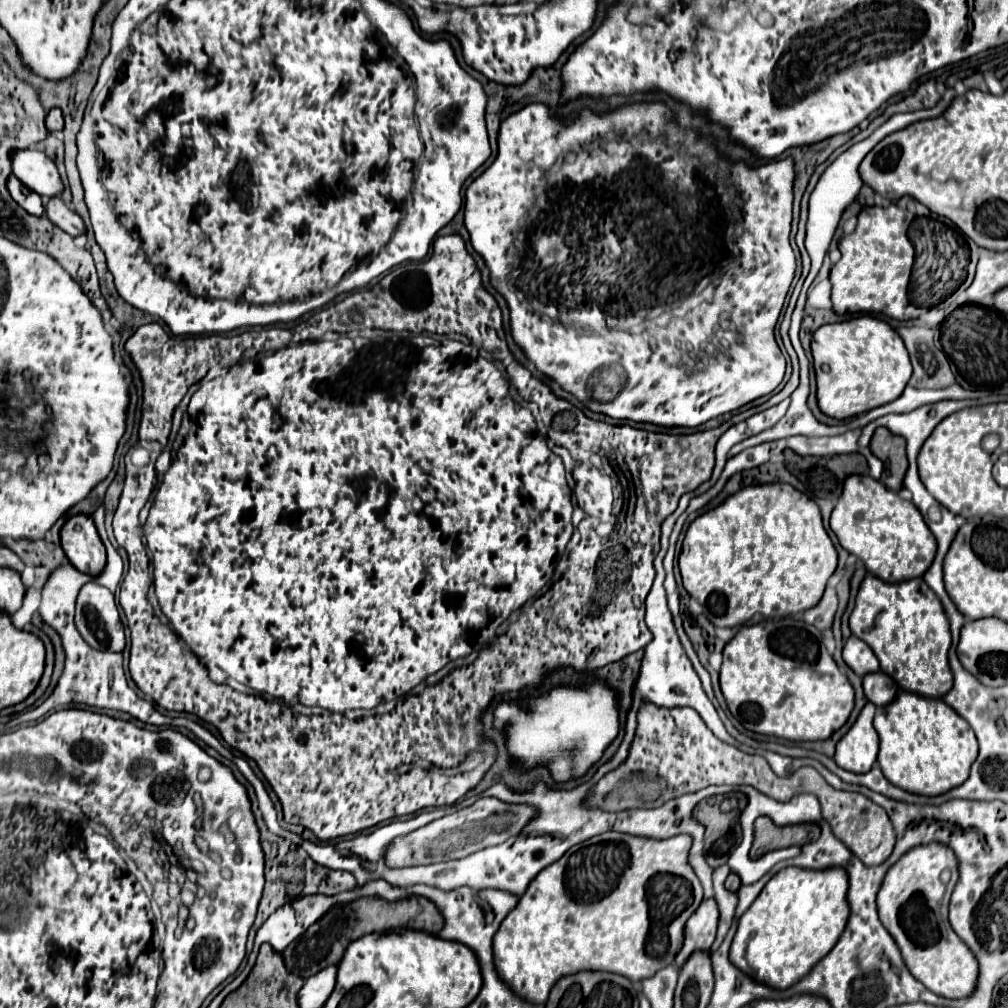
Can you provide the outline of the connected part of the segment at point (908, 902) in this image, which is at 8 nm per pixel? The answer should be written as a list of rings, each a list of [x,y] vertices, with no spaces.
[[[926,843],[904,853],[886,873],[878,891],[878,915],[894,937],[910,973],[946,999],[966,999],[978,985],[978,961],[948,923],[948,901],[960,879],[958,859],[944,843]]]

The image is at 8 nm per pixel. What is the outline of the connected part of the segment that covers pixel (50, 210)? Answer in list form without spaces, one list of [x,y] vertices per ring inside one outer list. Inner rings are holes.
[[[50,197],[44,205],[46,217],[72,237],[84,235],[84,223],[76,211],[72,211],[60,197]]]

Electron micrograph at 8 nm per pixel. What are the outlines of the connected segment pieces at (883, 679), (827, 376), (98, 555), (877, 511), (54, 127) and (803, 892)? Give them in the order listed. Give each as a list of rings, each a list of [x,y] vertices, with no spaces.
[[[876,671],[876,673],[864,675],[864,693],[870,703],[874,703],[876,707],[884,707],[896,697],[898,691],[894,681],[886,673]]]
[[[870,315],[822,325],[812,337],[812,355],[818,407],[834,419],[848,419],[898,399],[912,377],[910,355],[900,335],[888,323]]]
[[[80,513],[70,517],[64,523],[60,537],[64,553],[74,567],[80,567],[80,571],[88,575],[98,575],[104,569],[106,549],[90,515]]]
[[[850,475],[844,481],[842,495],[830,517],[830,527],[840,545],[864,561],[868,573],[888,583],[922,577],[936,555],[936,539],[914,503],[868,475]]]
[[[52,109],[46,115],[46,129],[48,131],[62,131],[64,129],[64,117],[62,117],[60,109]]]
[[[786,867],[778,871],[750,905],[750,909],[740,917],[738,931],[732,941],[730,961],[742,969],[752,979],[766,983],[774,989],[786,989],[800,981],[840,939],[846,921],[850,917],[848,905],[848,873],[840,867],[828,867],[826,871],[812,871],[800,867]]]

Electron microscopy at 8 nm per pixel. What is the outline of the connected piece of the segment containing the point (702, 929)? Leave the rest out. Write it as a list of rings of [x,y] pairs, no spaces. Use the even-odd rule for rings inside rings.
[[[704,899],[702,905],[696,909],[696,913],[686,923],[686,939],[680,955],[676,957],[676,965],[680,967],[690,953],[698,949],[710,949],[716,939],[716,927],[718,927],[720,911],[714,899]]]

